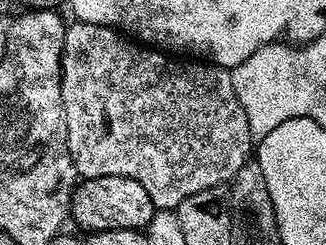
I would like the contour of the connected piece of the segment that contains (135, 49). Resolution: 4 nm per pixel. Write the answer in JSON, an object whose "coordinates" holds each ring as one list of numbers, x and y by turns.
{"coordinates":[[73,20,64,31,64,50,60,60,60,90,62,91,62,107,66,119,68,150,77,174,84,179,90,177,129,177,134,179,138,183,142,183,142,187,146,187,146,195,150,195,156,209,175,211,182,203,182,199,195,193,208,193,215,185,220,185,223,181,224,184,231,182,232,176,253,156,254,139,250,135,250,123,246,123,246,111,242,111,242,103,238,103,238,95,234,95,231,72,223,65,201,63,196,59,176,60,167,52,145,47,133,38,105,25]]}

